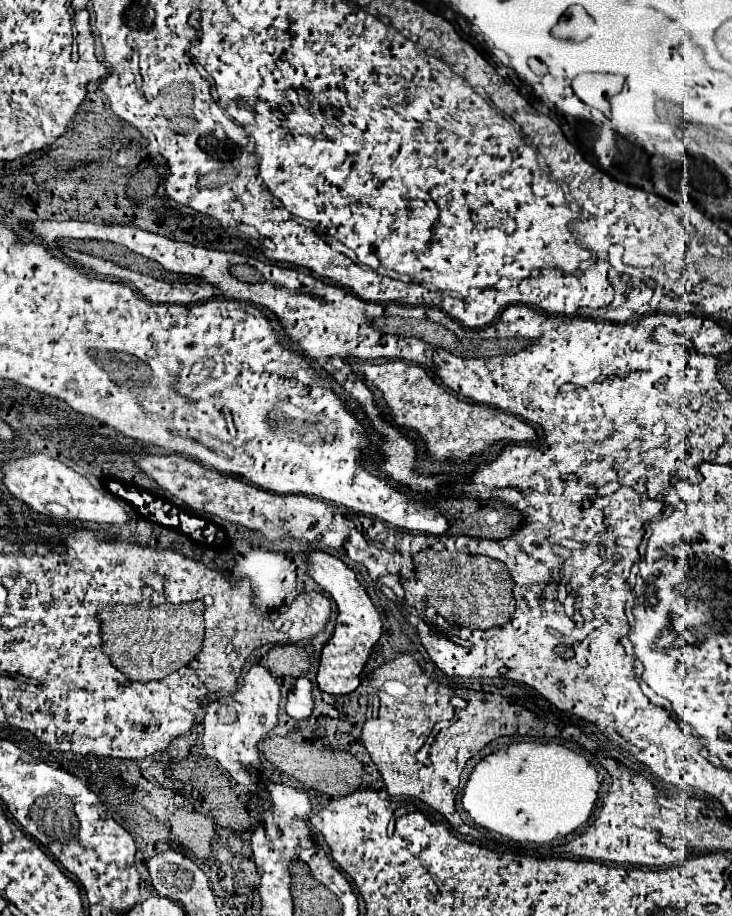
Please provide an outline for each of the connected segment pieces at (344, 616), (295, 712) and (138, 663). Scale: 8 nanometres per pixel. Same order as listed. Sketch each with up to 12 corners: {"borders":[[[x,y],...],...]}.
{"borders":[[[325,551],[307,573],[337,603],[317,687],[347,695],[381,637],[381,617],[355,573]],[[299,677],[285,711],[301,721],[313,711],[311,681]],[[209,597],[107,601],[103,659],[145,683],[201,649]]]}

